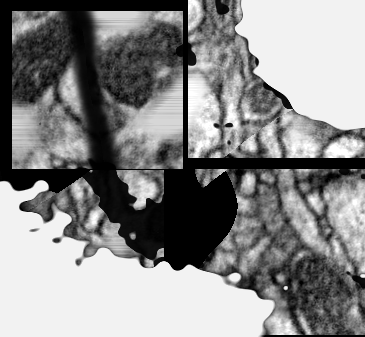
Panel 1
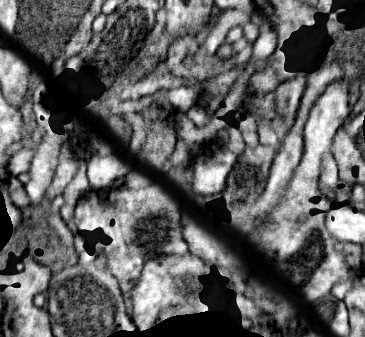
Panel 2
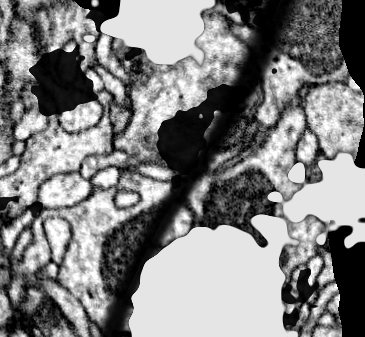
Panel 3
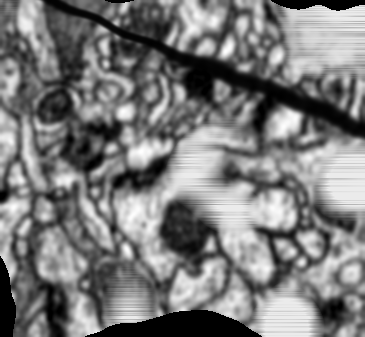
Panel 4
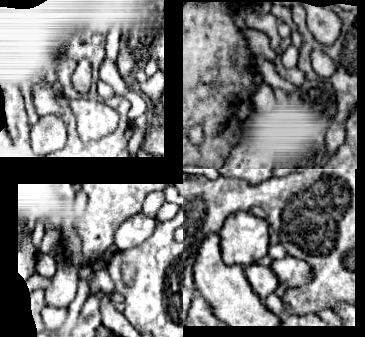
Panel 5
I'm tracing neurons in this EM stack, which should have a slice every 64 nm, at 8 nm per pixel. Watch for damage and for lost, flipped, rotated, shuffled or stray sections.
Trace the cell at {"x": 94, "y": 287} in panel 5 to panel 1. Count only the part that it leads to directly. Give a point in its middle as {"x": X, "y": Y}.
{"x": 318, "y": 205}

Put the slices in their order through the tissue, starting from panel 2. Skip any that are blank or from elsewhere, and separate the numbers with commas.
2, 4, 1, 5, 3

